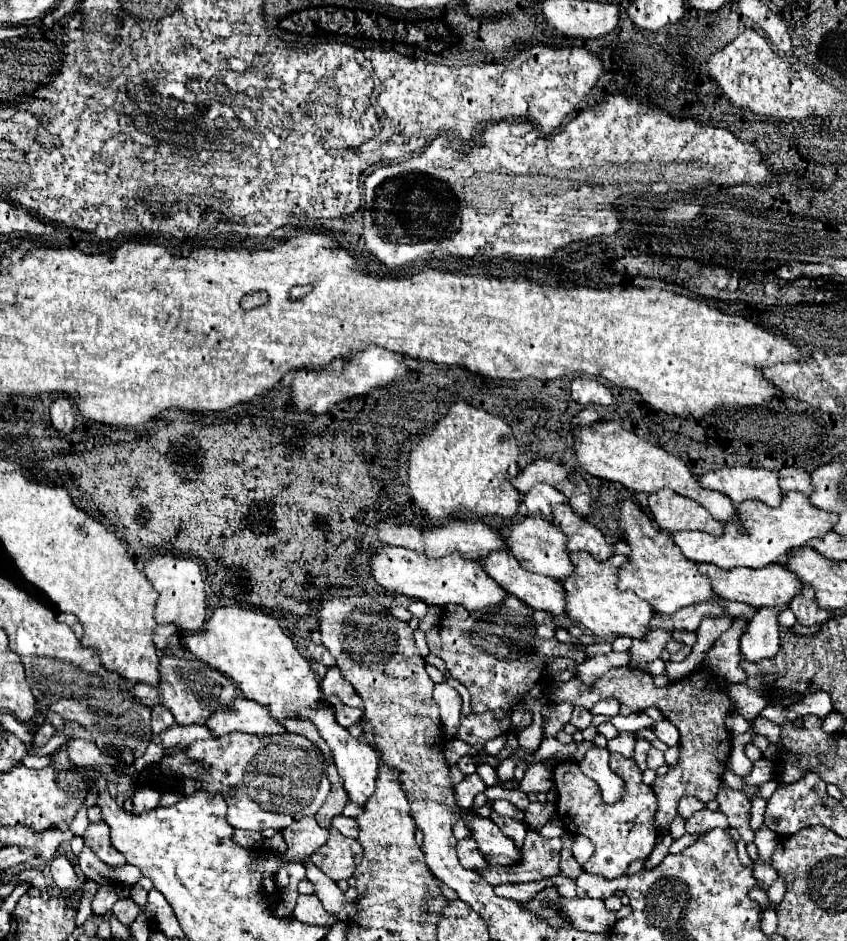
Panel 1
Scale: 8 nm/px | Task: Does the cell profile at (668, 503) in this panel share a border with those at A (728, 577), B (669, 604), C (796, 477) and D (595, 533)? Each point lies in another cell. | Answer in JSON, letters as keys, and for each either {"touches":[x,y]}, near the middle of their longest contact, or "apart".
{"A":"apart","B":{"touches":[655,523]},"C":"apart","D":"apart"}

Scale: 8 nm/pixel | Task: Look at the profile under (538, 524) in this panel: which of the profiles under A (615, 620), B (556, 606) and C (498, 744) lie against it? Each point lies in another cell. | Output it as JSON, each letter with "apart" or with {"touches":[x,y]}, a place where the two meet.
{"A":{"touches":[574,566]},"B":{"touches":[530,570]},"C":"apart"}

